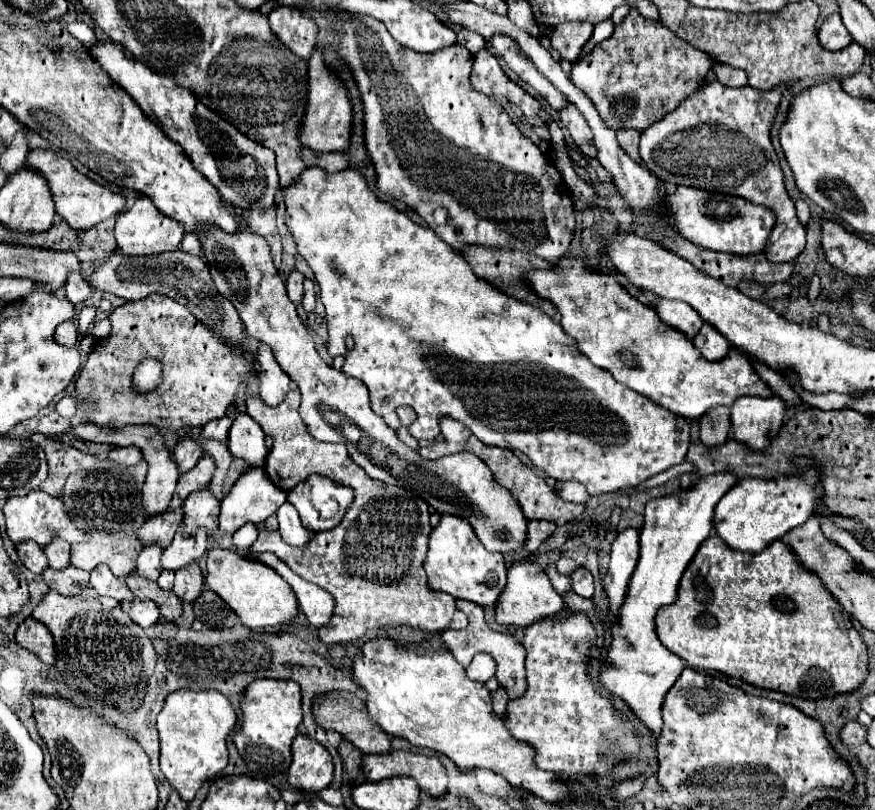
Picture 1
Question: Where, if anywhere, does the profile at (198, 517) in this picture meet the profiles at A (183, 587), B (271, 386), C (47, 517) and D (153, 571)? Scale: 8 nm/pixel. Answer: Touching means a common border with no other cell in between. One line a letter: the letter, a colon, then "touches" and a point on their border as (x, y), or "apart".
A: apart
B: apart
C: apart
D: apart

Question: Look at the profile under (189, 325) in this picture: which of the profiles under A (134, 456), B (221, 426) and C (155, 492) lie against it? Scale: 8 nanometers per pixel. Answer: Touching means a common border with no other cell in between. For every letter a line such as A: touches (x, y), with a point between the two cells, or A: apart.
A: apart
B: touches (210, 421)
C: touches (126, 425)

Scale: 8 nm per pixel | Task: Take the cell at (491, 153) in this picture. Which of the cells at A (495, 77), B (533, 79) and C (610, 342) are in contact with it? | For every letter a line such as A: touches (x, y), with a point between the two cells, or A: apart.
A: touches (472, 85)
B: apart
C: touches (560, 258)

